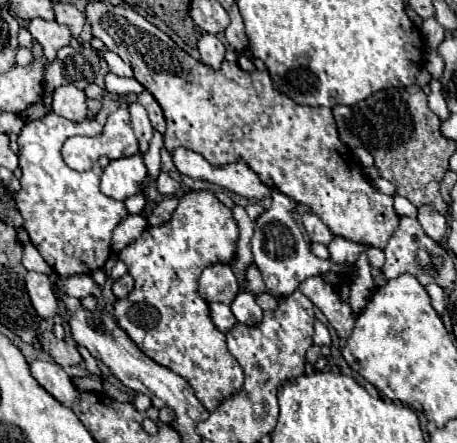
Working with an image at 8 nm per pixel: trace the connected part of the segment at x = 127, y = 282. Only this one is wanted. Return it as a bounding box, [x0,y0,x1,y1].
[112,274,134,298]

